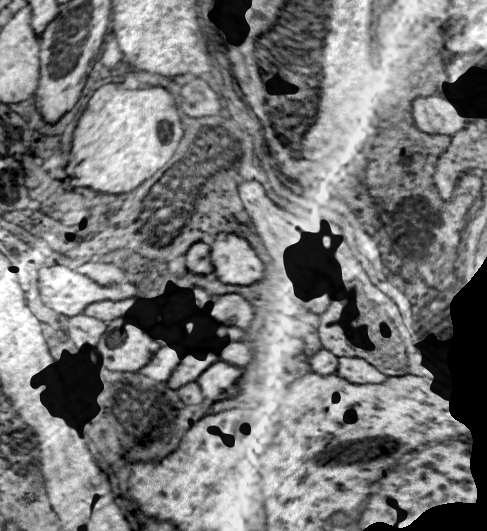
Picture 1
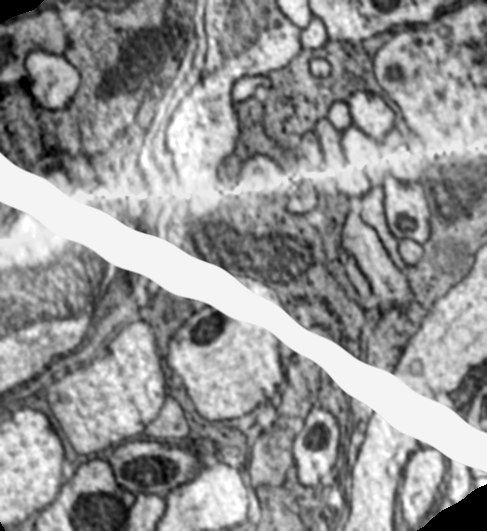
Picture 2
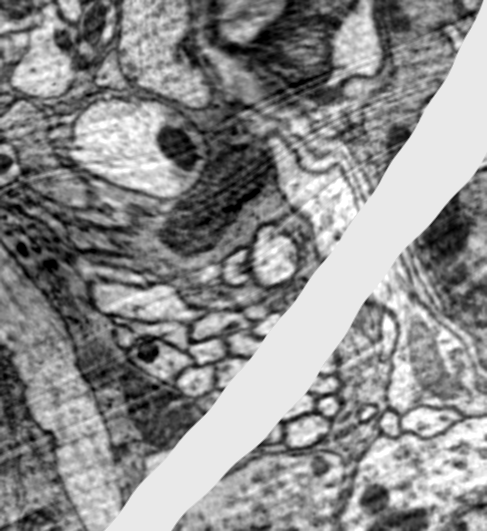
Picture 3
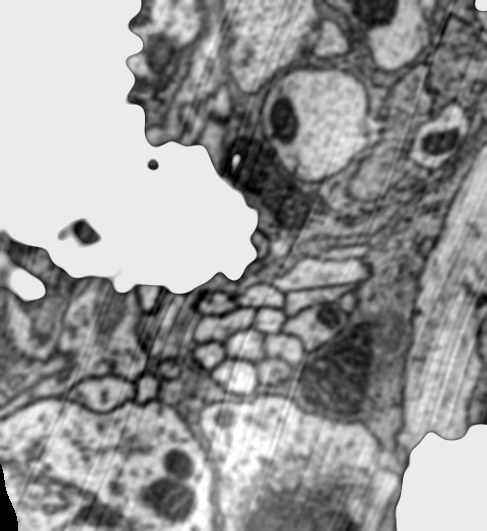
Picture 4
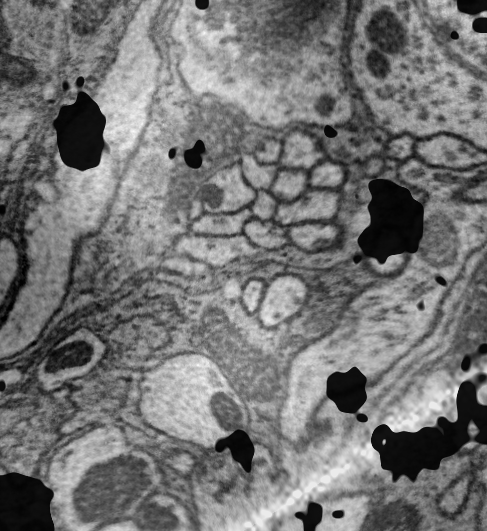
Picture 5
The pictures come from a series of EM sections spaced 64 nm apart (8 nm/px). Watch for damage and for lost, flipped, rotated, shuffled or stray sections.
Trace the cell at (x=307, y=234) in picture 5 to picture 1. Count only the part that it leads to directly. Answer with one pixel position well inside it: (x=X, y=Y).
(x=232, y=310)

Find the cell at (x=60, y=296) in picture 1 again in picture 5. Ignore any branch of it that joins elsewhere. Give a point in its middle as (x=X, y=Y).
(x=219, y=251)

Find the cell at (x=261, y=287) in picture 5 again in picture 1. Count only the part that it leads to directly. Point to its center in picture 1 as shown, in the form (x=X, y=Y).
(x=198, y=257)

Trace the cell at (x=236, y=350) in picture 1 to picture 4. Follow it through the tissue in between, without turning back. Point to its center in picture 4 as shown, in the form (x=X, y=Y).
(x=208, y=355)

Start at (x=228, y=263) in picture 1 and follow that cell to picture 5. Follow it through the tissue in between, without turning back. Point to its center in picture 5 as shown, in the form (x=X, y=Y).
(x=284, y=296)

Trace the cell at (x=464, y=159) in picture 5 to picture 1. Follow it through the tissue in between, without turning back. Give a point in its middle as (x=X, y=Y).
(x=359, y=372)

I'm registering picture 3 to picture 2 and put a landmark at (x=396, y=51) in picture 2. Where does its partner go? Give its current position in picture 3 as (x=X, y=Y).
(x=332, y=482)

